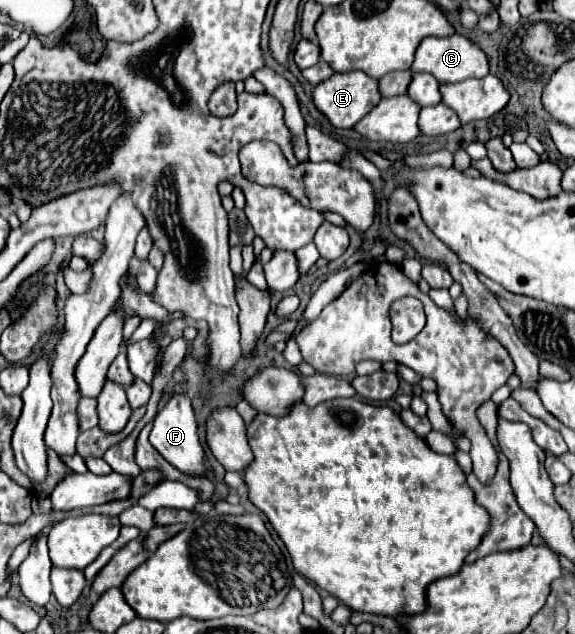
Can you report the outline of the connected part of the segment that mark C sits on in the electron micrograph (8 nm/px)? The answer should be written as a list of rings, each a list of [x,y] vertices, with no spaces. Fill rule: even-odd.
[[[453,34],[447,38],[423,38],[417,52],[415,52],[415,60],[411,66],[411,72],[427,72],[433,74],[441,84],[447,82],[463,82],[467,78],[483,78],[489,74],[489,62],[485,58],[485,54],[481,52],[479,46],[475,46],[473,42],[469,42],[467,38]]]

